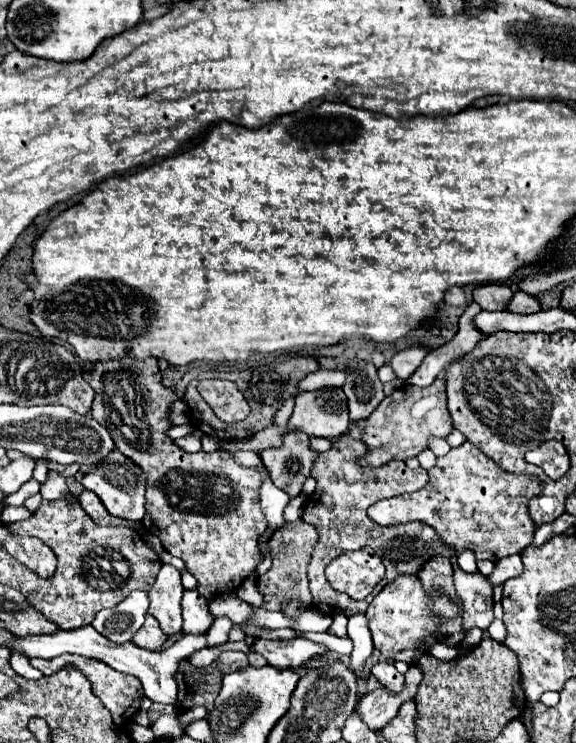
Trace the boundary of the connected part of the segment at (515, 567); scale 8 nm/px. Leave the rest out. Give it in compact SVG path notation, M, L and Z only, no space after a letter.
M510 555L496 563L494 571L488 575L488 581L492 583L492 587L496 587L496 585L504 583L506 579L516 577L518 573L522 573L522 559L520 559L520 555Z

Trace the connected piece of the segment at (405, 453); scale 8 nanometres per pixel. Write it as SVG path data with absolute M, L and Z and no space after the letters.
M436 379L430 387L414 387L414 385L402 385L398 387L390 397L384 397L384 401L376 407L376 411L362 421L356 421L362 429L362 443L366 445L366 453L358 457L358 463L362 467L382 467L390 463L392 459L408 459L416 457L422 447L428 447L428 437L446 437L452 431L452 419L446 407L446 381Z

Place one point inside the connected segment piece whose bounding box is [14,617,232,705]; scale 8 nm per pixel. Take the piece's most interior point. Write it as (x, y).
(155, 669)

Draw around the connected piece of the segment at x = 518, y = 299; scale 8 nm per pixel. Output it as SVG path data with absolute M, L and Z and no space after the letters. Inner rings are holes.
M516 291L512 301L506 305L506 311L518 313L518 315L530 315L530 313L538 313L540 311L540 303L538 303L536 297Z

